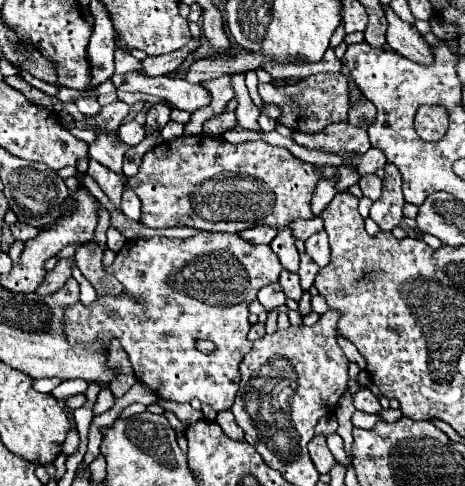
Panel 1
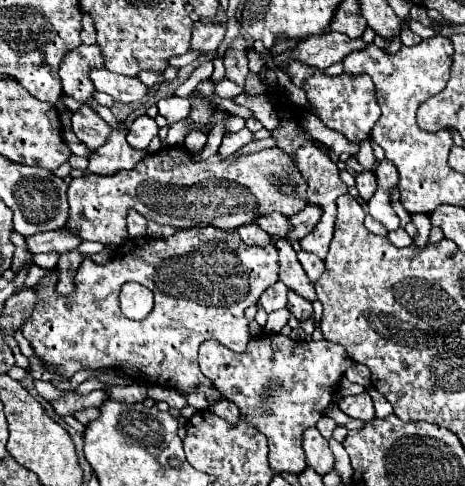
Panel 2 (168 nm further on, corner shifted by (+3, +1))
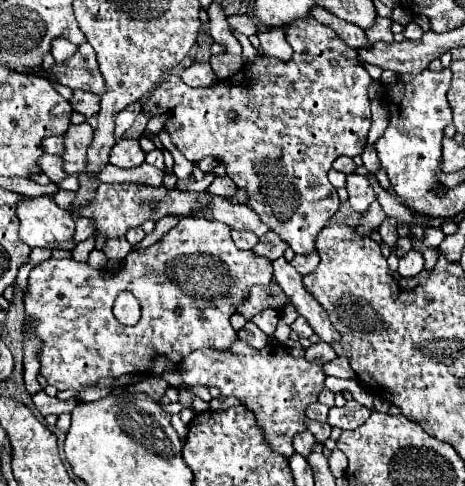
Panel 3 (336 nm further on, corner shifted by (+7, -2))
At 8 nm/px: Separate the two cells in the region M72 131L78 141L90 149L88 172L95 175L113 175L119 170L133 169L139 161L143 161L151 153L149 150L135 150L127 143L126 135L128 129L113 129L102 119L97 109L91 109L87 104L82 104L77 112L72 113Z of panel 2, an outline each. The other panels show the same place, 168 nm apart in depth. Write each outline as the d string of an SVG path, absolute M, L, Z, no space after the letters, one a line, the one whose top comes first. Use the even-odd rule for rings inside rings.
M82 104L77 112L72 113L72 131L78 141L90 149L97 151L108 141L112 127L102 119L97 109Z
M111 128L108 141L97 151L90 152L88 172L95 175L113 175L119 170L133 169L151 153L149 150L135 150L127 143L128 129Z

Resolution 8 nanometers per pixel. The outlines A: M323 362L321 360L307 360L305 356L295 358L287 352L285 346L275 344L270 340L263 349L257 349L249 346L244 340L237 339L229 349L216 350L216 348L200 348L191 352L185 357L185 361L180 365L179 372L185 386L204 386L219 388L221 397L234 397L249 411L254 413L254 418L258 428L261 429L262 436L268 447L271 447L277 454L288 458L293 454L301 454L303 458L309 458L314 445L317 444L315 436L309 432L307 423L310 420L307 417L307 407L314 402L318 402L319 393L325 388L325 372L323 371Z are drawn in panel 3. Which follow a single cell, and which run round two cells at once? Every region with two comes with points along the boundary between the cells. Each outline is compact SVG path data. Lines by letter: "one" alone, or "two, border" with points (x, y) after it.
A: two, border (306, 429), (299, 431), (292, 438), (292, 448), (295, 452)

